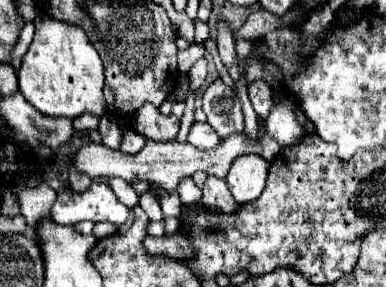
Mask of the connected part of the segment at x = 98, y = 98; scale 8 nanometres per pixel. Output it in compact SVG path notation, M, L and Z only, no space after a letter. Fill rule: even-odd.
M38 16L34 24L34 42L22 58L22 66L18 72L18 84L24 98L46 116L76 118L84 112L104 114L104 66L84 30L76 24L50 20L48 16Z

